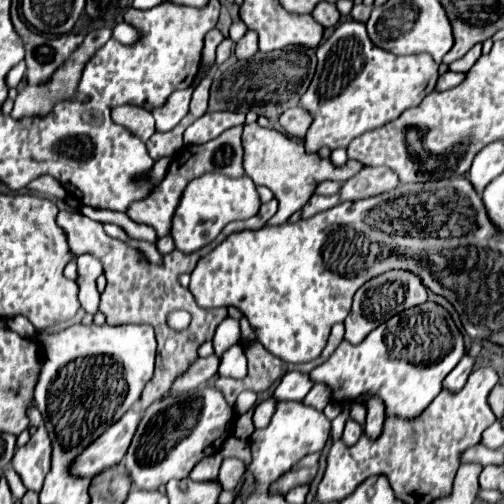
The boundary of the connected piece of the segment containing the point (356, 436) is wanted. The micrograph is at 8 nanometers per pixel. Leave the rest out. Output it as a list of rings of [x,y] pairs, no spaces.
[[[346,420],[346,428],[344,428],[344,436],[342,436],[344,444],[348,444],[348,446],[356,444],[356,440],[360,440],[362,432],[364,432],[364,430],[362,430],[362,426],[360,426],[358,422],[354,422],[354,420]]]

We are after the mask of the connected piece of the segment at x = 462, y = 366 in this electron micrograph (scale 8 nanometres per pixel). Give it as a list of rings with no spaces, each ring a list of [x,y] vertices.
[[[468,354],[458,362],[458,366],[444,378],[444,384],[442,388],[448,390],[448,392],[458,392],[460,388],[464,388],[470,372],[472,372],[472,366],[474,366],[474,358],[470,358]]]

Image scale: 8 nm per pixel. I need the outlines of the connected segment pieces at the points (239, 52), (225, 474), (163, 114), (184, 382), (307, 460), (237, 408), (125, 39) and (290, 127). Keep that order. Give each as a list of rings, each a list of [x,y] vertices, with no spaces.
[[[248,30],[244,36],[242,36],[242,40],[236,44],[236,56],[240,58],[240,60],[248,60],[250,56],[254,56],[256,52],[258,52],[258,40],[256,40],[256,32],[252,32],[252,30]]]
[[[226,458],[226,460],[222,462],[218,480],[220,480],[220,484],[222,484],[224,490],[232,492],[232,490],[238,486],[240,478],[244,476],[244,472],[246,472],[246,466],[244,466],[242,460],[238,460],[238,458]]]
[[[190,86],[183,90],[172,92],[172,96],[162,104],[160,108],[154,108],[154,120],[156,120],[156,130],[167,132],[171,130],[171,125],[176,125],[189,111],[189,104],[194,87]]]
[[[212,354],[208,358],[198,358],[196,362],[190,364],[188,372],[184,372],[184,376],[178,376],[172,384],[172,392],[170,394],[176,394],[176,392],[188,392],[192,388],[198,388],[200,384],[208,382],[216,370],[218,370],[218,364],[220,360]]]
[[[320,454],[304,456],[280,480],[276,480],[276,484],[272,484],[272,492],[280,492],[280,494],[286,496],[288,490],[292,490],[296,486],[302,486],[302,484],[310,484],[310,480],[316,476],[316,470],[318,470],[318,456]]]
[[[252,391],[242,392],[234,405],[234,412],[237,416],[242,415],[249,411],[256,405],[257,394]]]
[[[122,22],[122,24],[118,24],[116,28],[114,28],[114,32],[112,32],[112,36],[118,40],[118,42],[122,42],[122,44],[132,44],[132,42],[136,42],[136,32],[134,32],[134,28],[132,26],[128,26],[126,22]]]
[[[298,106],[290,108],[280,116],[280,126],[284,128],[284,132],[296,138],[302,138],[306,134],[306,130],[310,128],[310,122],[312,122],[312,116]]]

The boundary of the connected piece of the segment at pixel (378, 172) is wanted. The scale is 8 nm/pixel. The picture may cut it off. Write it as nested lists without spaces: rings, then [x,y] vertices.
[[[384,166],[378,168],[364,168],[350,180],[346,180],[340,188],[340,200],[362,200],[382,192],[392,190],[398,184],[398,176]]]

